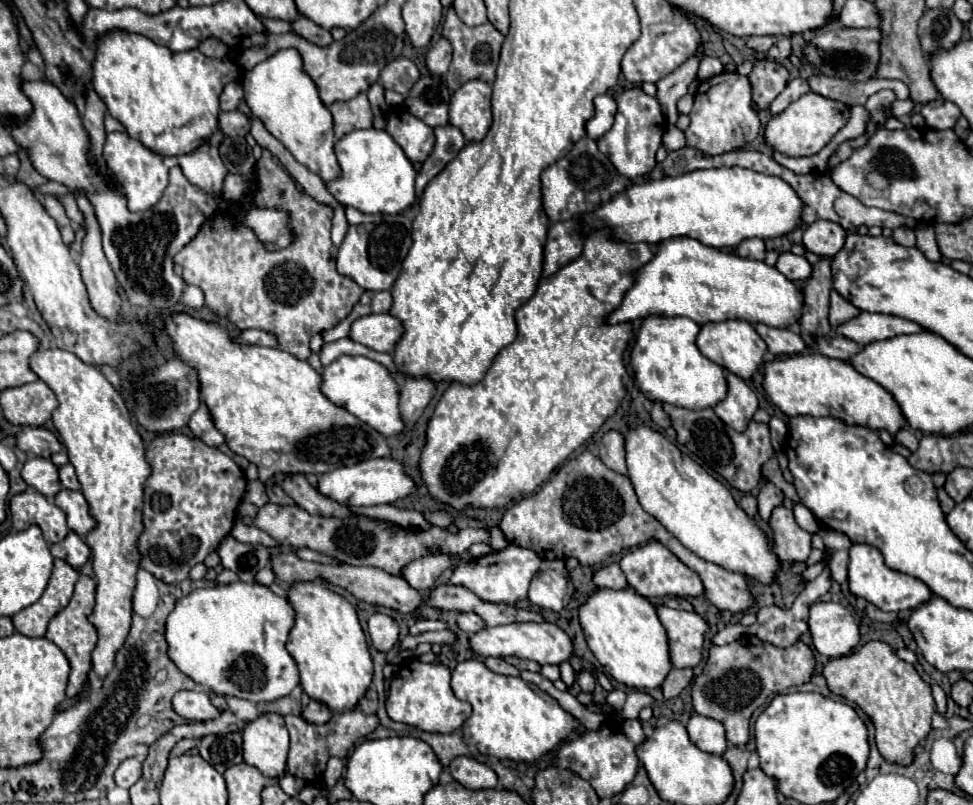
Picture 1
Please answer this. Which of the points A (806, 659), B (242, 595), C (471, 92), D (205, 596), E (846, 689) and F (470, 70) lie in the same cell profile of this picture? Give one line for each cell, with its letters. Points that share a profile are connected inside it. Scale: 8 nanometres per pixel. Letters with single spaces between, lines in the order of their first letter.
A
B D
C
E
F

